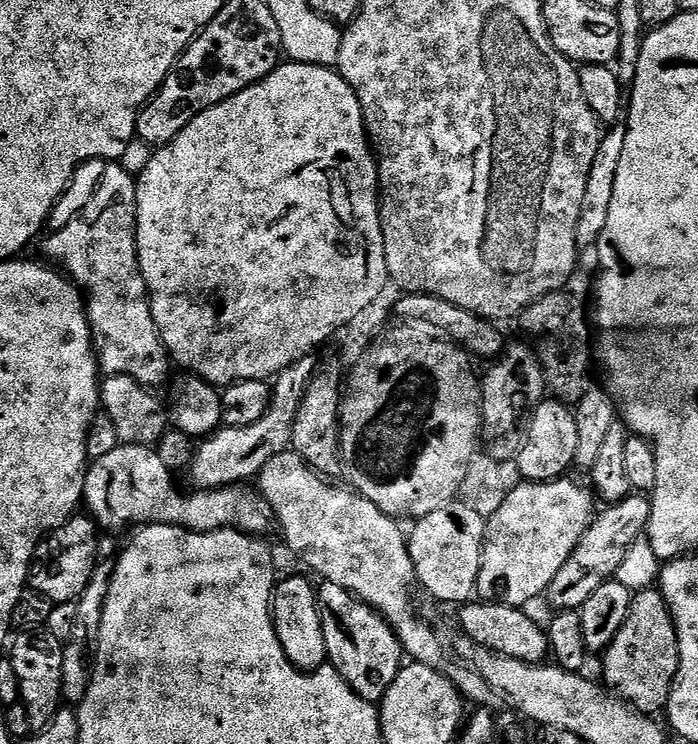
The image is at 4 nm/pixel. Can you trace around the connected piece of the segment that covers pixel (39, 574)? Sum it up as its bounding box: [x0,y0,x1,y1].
[28,514,98,605]

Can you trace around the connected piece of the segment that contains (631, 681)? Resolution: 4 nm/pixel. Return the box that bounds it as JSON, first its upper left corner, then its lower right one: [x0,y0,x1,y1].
[602,587,680,714]

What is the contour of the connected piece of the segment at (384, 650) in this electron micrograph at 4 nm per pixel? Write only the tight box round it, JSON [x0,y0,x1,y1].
[318,583,405,705]

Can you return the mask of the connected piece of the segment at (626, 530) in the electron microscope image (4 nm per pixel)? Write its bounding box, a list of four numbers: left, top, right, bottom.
[546,494,652,613]

